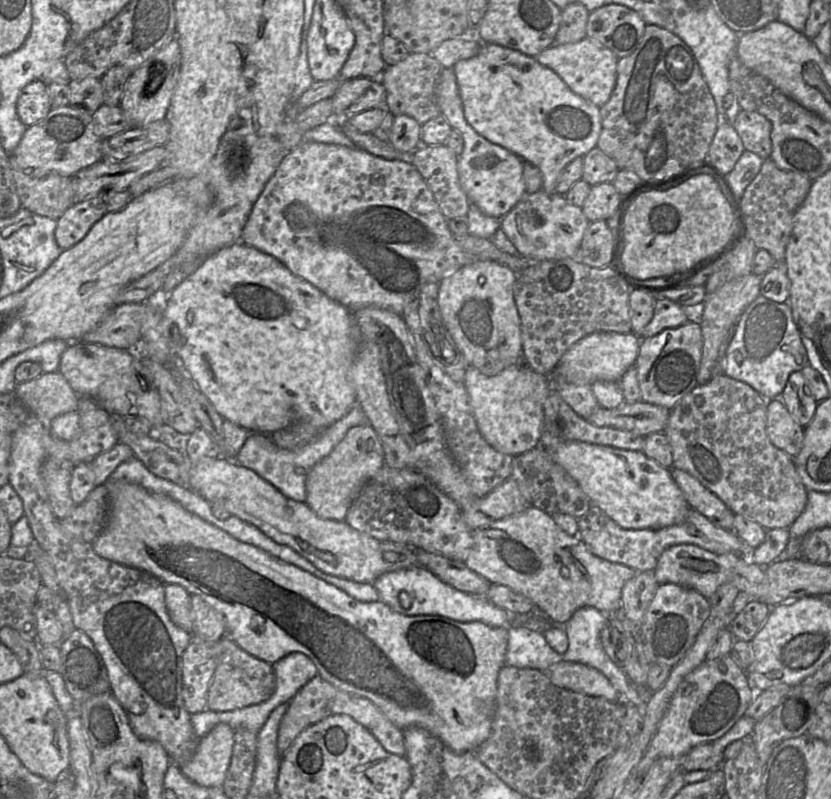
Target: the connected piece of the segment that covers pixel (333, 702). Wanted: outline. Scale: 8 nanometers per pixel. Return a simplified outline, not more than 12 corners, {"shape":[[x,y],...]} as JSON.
{"shape":[[320,675],[289,702],[279,726],[283,755],[307,727],[348,715],[383,748],[405,756],[405,738],[369,699]]}

